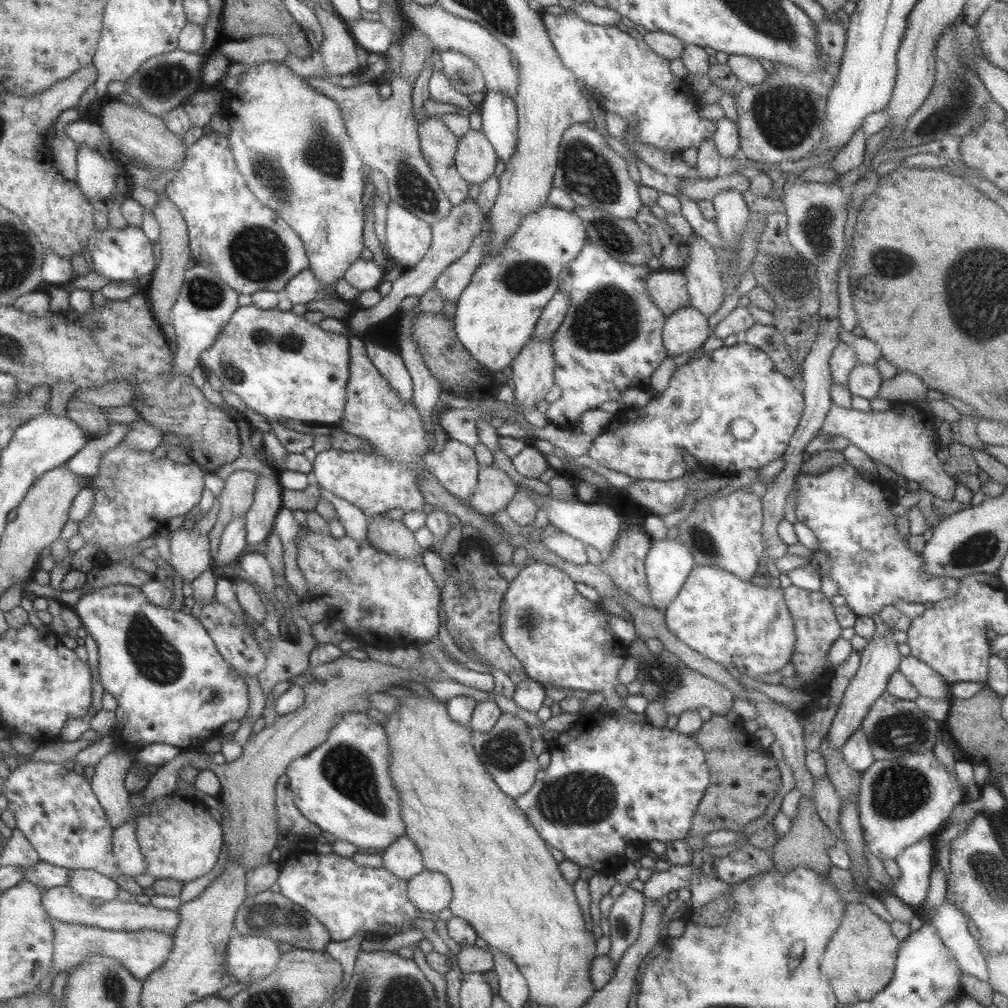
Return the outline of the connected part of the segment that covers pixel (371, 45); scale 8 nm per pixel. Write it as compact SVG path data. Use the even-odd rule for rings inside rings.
M359 19L348 26L348 31L354 40L367 52L382 56L394 41L392 32L379 21Z

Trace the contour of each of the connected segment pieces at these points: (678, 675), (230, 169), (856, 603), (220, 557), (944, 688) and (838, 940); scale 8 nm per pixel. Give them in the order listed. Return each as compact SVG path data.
M635 636L628 644L627 658L633 658L638 665L636 679L642 682L640 695L648 703L657 697L663 697L667 716L670 714L678 716L684 710L697 710L702 706L709 708L710 712L715 715L724 715L730 711L734 696L729 689L686 668L669 651L662 650L658 655L651 654L644 643Z
M209 132L187 146L181 170L163 190L185 221L190 257L235 292L277 292L292 276L308 268L305 248L297 233L246 188L225 136Z
M841 463L837 466L830 467L826 472L822 472L815 476L810 474L798 475L793 483L793 487L796 488L796 507L795 516L797 522L805 524L807 528L810 528L817 540L817 552L824 552L830 562L828 576L835 582L837 586L838 595L845 599L845 604L847 608L856 616L872 616L875 613L879 613L879 610L883 606L893 605L896 600L904 601L905 603L932 603L935 604L938 601L949 599L953 597L955 592L957 592L957 587L959 587L960 580L952 576L945 575L930 575L924 571L923 555L921 553L913 553L907 547L907 538L905 538L899 531L895 528L895 517L891 514L891 505L896 502L897 497L895 496L895 485L893 487L889 484L879 484L879 482L873 482L869 478L865 478L862 474L857 472L856 468L853 468L849 463Z
M244 516L234 518L223 529L218 549L213 554L213 564L222 566L230 562L235 563L241 552L248 548L243 518Z
M910 655L902 657L898 670L917 689L919 695L949 700L950 683L917 658Z
M863 902L846 903L837 930L831 935L819 970L827 977L836 1001L841 1005L866 1002L888 984L898 947L889 923L877 917Z

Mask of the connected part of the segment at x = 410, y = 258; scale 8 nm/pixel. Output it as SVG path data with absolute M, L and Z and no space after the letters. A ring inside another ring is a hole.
M391 200L386 204L385 236L388 257L404 268L423 259L432 238L429 224Z

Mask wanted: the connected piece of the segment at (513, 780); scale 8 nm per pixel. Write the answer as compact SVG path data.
M501 713L496 724L487 732L471 731L471 741L477 758L491 775L494 783L509 798L520 797L535 780L541 769L532 751L529 725L511 713Z

